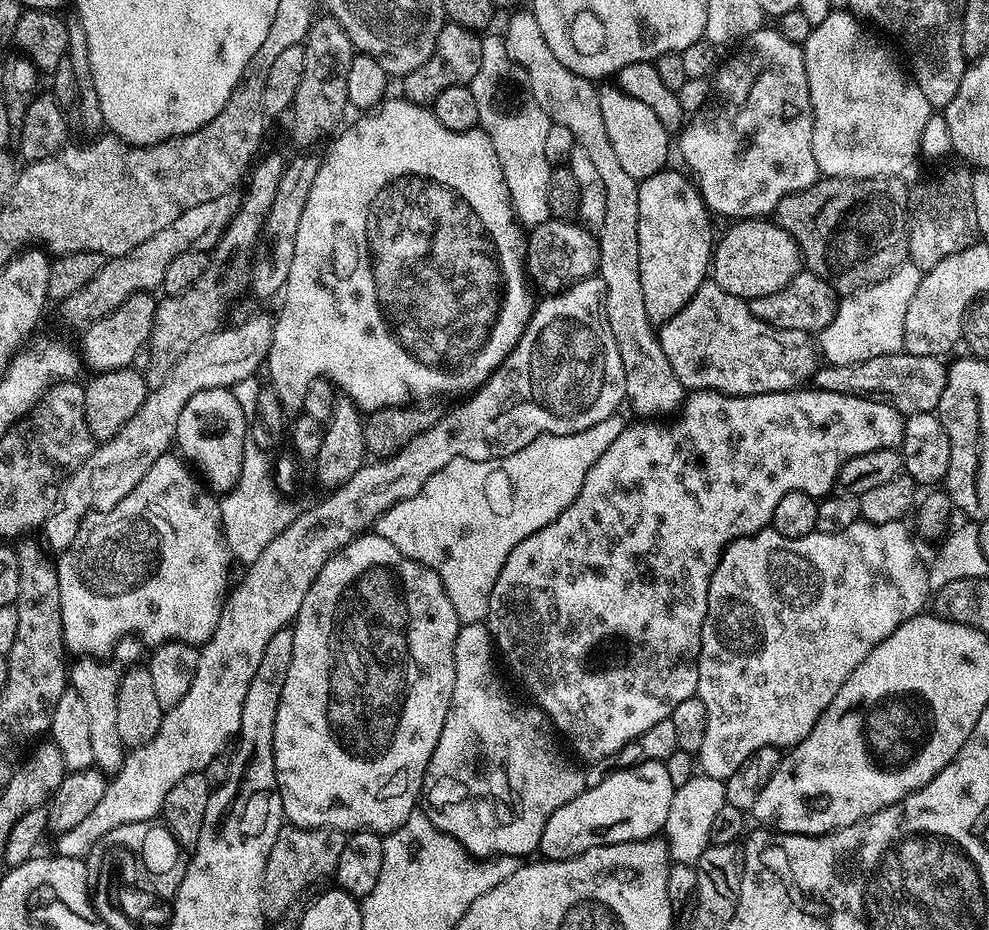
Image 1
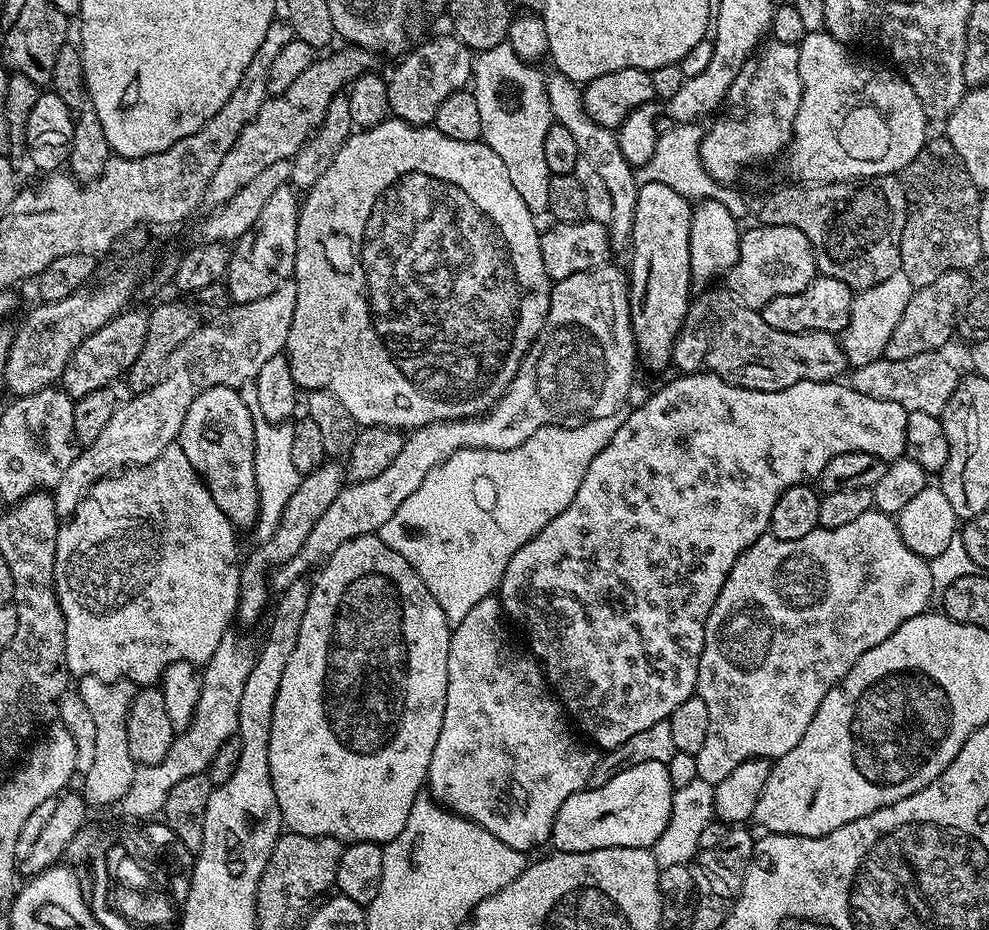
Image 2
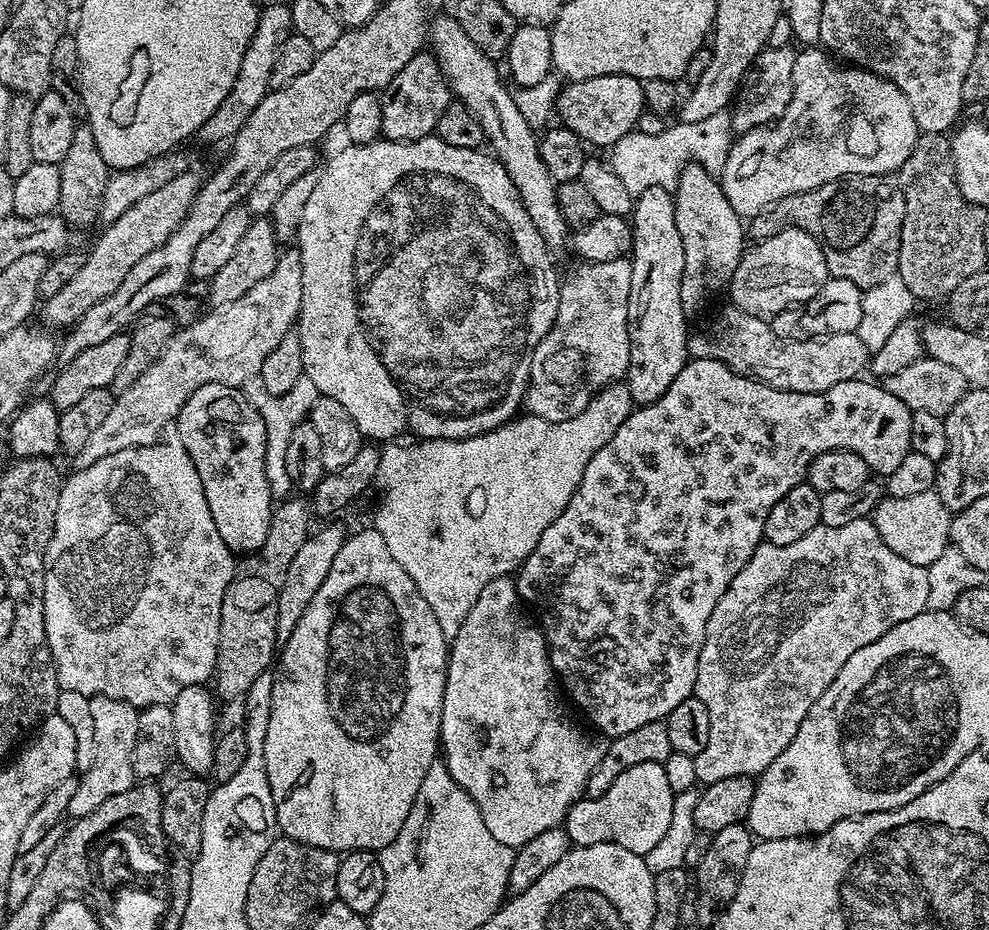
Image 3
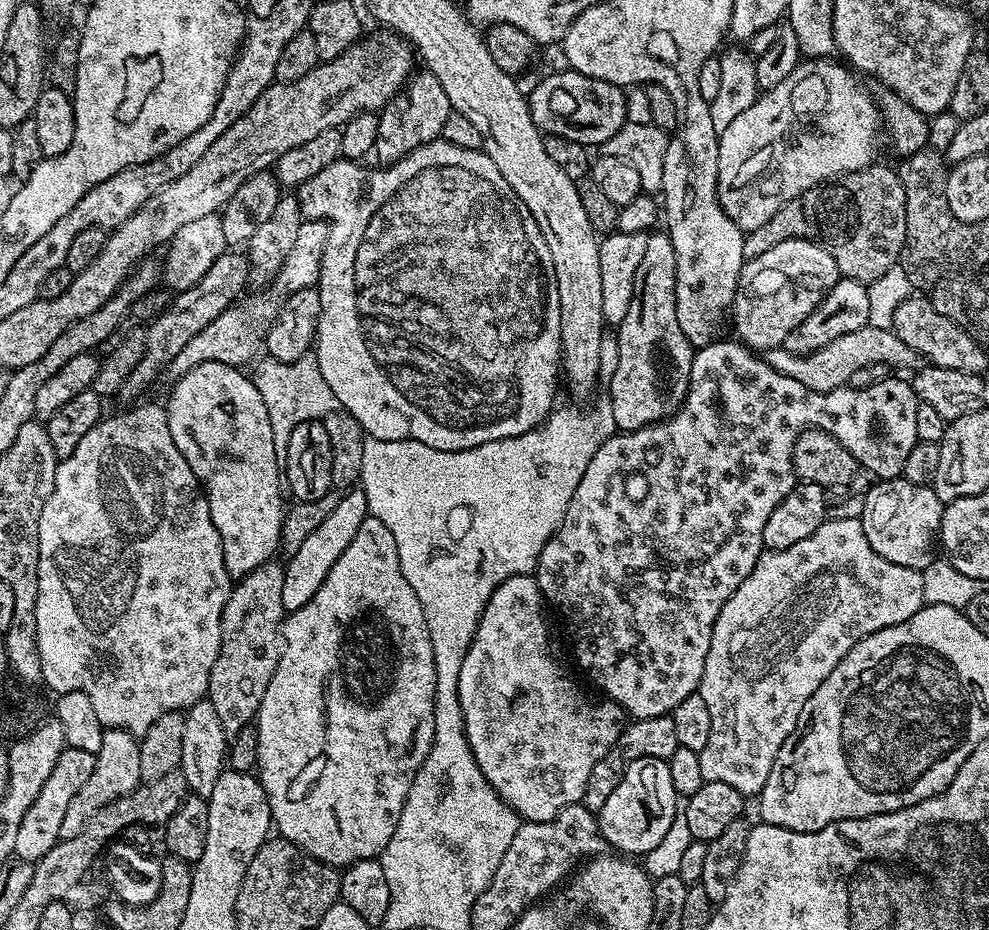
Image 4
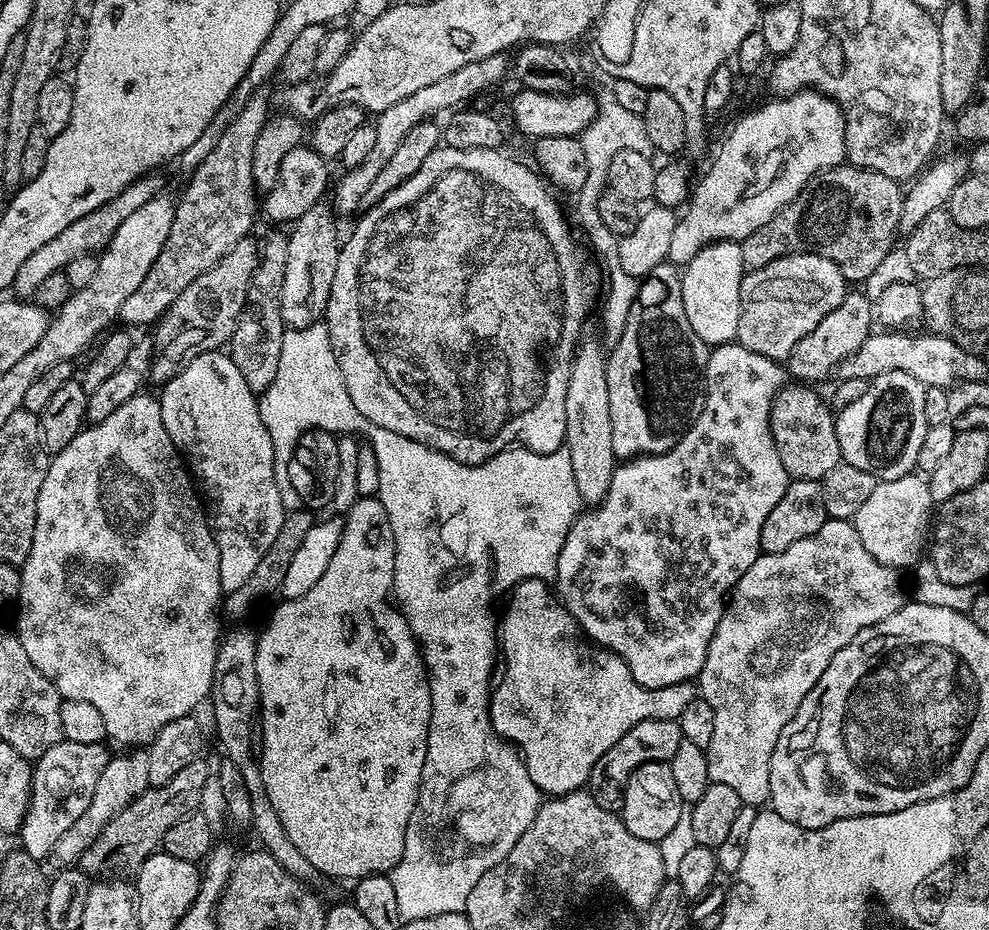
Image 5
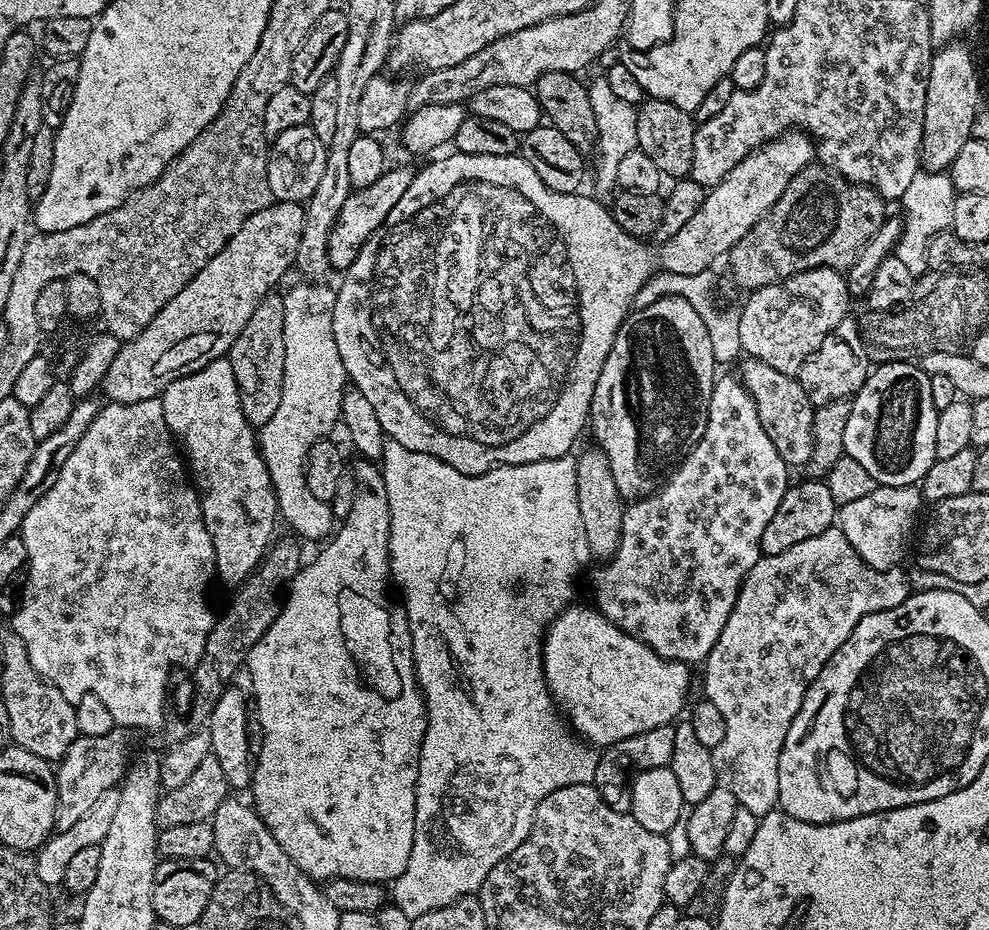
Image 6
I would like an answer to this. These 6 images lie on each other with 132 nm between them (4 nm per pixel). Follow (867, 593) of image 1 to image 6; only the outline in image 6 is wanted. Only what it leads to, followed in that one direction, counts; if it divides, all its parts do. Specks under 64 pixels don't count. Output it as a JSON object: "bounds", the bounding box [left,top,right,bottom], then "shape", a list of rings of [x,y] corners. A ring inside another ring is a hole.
{"bounds":[702,526,910,817],"shape":[[[833,526],[827,528],[822,534],[814,534],[814,538],[806,538],[806,542],[798,542],[798,546],[790,546],[790,550],[782,550],[782,554],[761,555],[760,561],[746,574],[738,598],[734,602],[734,610],[730,610],[730,618],[726,618],[726,626],[722,626],[722,634],[718,634],[718,642],[714,642],[708,659],[702,664],[702,668],[704,668],[703,695],[710,702],[714,702],[714,706],[718,706],[722,719],[726,721],[726,735],[722,737],[722,742],[718,742],[718,746],[712,749],[716,782],[719,787],[730,790],[730,794],[734,794],[739,807],[750,810],[750,814],[759,817],[777,807],[778,754],[782,754],[782,746],[786,742],[786,730],[790,730],[790,722],[794,722],[794,718],[802,706],[802,698],[806,698],[806,690],[814,682],[814,678],[818,678],[818,674],[826,666],[826,662],[830,662],[830,658],[842,646],[842,642],[846,642],[846,638],[850,638],[854,626],[858,626],[858,622],[862,618],[866,618],[866,614],[874,614],[887,608],[896,608],[902,602],[906,602],[906,598],[910,595],[909,583],[907,575],[900,571],[899,567],[887,568],[884,572],[871,568],[854,550],[854,546],[850,546],[850,542],[846,542],[846,534],[842,534],[842,530],[838,526]]]}

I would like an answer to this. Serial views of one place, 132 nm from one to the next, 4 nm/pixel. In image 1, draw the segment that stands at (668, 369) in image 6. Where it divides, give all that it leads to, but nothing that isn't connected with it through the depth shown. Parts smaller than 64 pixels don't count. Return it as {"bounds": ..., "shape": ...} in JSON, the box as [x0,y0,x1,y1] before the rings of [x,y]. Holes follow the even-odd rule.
{"bounds":[638,170,713,326],"shape":[[[663,170],[639,181],[638,262],[642,302],[646,302],[646,314],[656,326],[674,318],[710,276],[713,217],[700,197],[699,187],[681,172]]]}

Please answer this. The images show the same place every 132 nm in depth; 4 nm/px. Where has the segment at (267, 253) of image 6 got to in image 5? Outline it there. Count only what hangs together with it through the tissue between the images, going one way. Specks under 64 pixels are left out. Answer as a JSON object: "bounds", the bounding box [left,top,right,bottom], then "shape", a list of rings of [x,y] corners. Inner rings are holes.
{"bounds":[150,238,260,385],"shape":[[[252,238],[239,240],[210,270],[198,274],[167,308],[155,325],[154,355],[150,373],[157,385],[173,380],[198,354],[215,352],[229,343],[248,303],[248,287],[260,261],[258,244]]]}

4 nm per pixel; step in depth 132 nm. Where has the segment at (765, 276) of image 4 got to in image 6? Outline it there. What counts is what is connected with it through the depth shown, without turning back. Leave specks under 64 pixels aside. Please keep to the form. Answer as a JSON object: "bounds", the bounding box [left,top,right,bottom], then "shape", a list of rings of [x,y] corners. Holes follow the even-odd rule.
{"bounds":[739,268,854,377],"shape":[[[811,268],[805,272],[795,272],[790,278],[779,280],[765,288],[758,288],[747,293],[748,301],[744,309],[739,309],[739,337],[742,349],[747,355],[766,362],[766,366],[774,366],[774,370],[782,370],[782,374],[799,377],[802,362],[810,358],[822,346],[822,338],[838,326],[849,315],[848,303],[854,298],[848,293],[848,281],[843,271],[834,268]]]}

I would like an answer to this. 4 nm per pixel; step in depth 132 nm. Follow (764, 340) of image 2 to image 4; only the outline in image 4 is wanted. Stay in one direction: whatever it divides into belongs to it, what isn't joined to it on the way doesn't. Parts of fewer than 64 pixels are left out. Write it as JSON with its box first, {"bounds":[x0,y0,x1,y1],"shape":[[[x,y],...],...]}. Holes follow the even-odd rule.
{"bounds":[766,323,918,392],"shape":[[[868,323],[862,330],[842,334],[842,338],[836,338],[834,342],[830,342],[830,346],[822,346],[822,350],[814,350],[814,354],[795,356],[790,354],[790,350],[781,346],[770,349],[766,354],[766,361],[774,370],[786,374],[786,378],[794,378],[794,382],[802,382],[802,386],[810,390],[829,392],[835,388],[845,387],[850,374],[863,370],[865,366],[885,364],[890,370],[912,367],[915,369],[918,357],[916,352],[910,350],[910,346],[906,346],[906,342],[902,342],[902,338],[898,338],[898,334],[891,328],[876,328]]]}

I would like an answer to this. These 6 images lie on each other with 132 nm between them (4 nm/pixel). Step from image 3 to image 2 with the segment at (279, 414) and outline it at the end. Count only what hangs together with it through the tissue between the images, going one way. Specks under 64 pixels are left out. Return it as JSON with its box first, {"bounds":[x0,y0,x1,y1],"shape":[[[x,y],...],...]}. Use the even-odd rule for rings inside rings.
{"bounds":[237,380,302,541],"shape":[[[247,380],[237,388],[242,402],[248,400],[246,406],[255,424],[255,454],[254,454],[254,474],[255,485],[259,496],[259,515],[253,525],[253,533],[256,532],[257,541],[268,540],[274,530],[277,529],[278,522],[284,513],[286,503],[300,485],[302,473],[295,469],[291,459],[291,439],[293,438],[293,428],[291,423],[271,424],[262,418],[261,407],[258,403],[258,388],[255,380]]]}

